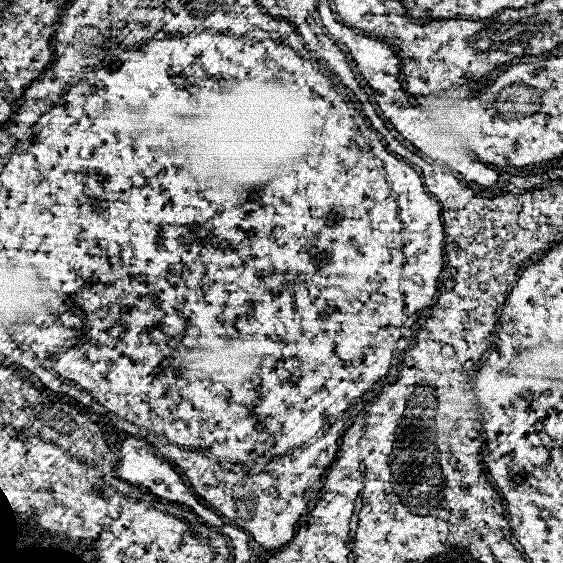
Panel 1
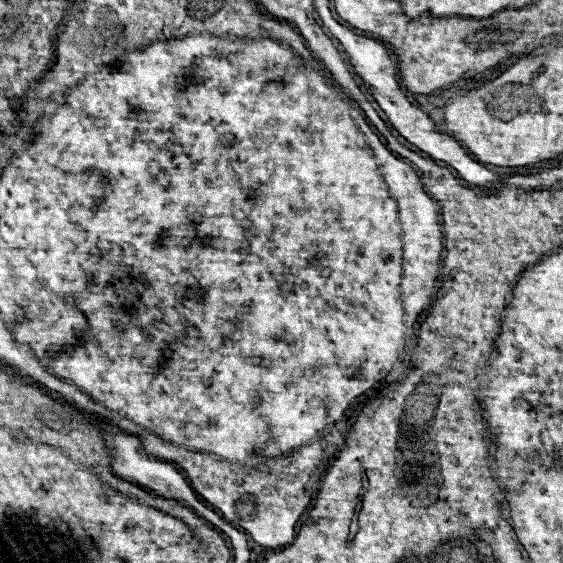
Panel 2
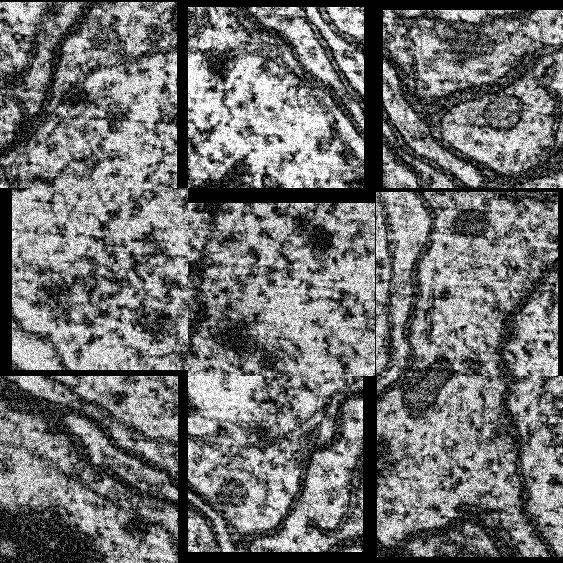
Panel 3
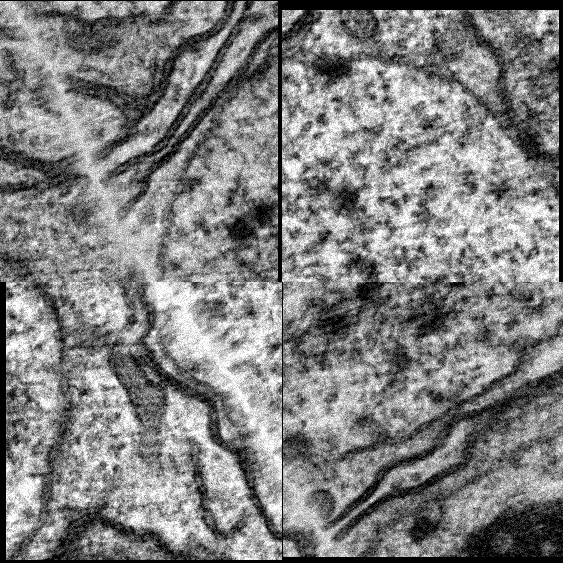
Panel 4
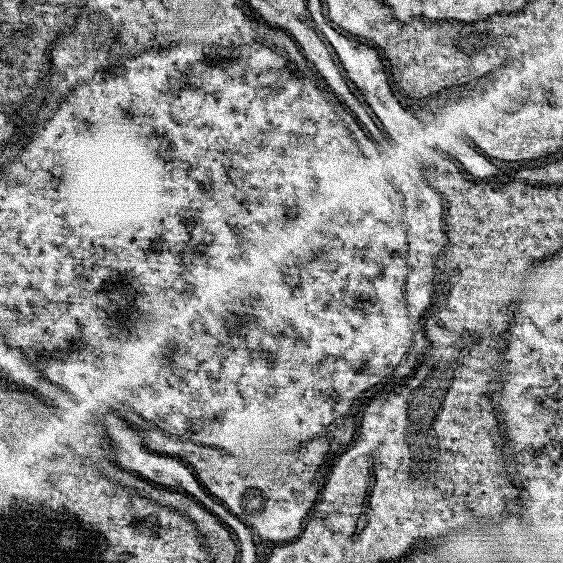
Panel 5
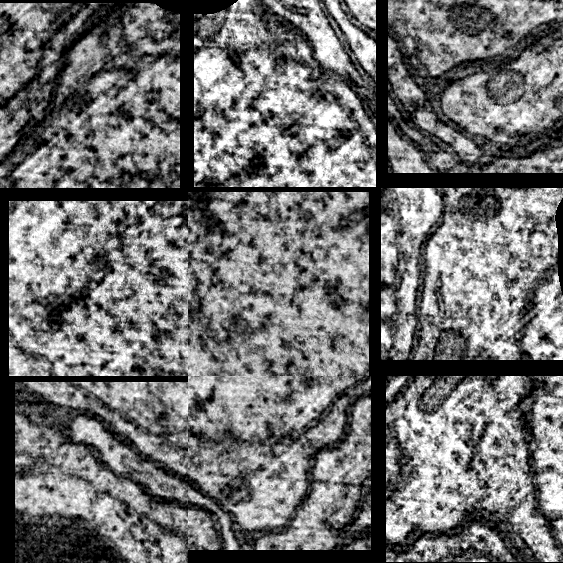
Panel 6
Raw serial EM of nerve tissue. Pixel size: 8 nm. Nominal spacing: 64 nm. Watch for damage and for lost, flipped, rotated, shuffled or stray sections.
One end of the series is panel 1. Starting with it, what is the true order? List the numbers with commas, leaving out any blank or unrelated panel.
1, 2, 5, 4, 3, 6

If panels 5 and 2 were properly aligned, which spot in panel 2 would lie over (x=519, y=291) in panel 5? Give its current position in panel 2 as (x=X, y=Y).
(x=512, y=296)

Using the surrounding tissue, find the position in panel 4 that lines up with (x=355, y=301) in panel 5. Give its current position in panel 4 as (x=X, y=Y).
(x=222, y=308)

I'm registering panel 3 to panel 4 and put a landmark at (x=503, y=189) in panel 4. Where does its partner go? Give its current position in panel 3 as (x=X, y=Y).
(x=47, y=177)

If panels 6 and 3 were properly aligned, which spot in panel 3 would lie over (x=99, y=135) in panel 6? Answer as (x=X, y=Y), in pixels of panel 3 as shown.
(x=96, y=134)

